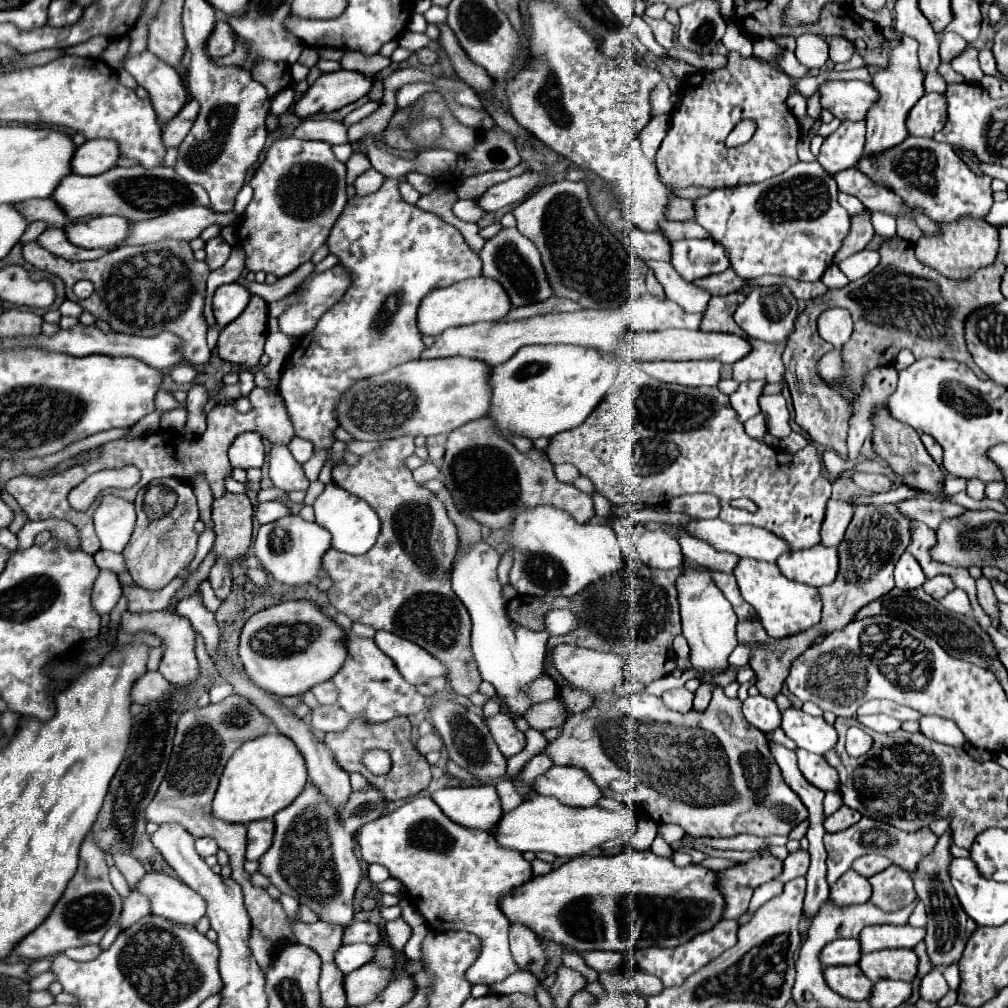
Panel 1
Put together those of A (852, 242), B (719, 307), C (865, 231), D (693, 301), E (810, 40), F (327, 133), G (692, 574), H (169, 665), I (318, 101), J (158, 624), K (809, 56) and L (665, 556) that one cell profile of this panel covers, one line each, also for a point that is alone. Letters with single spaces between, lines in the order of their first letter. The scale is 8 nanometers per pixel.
A C
B
D
E K
F
G
H J
I
L

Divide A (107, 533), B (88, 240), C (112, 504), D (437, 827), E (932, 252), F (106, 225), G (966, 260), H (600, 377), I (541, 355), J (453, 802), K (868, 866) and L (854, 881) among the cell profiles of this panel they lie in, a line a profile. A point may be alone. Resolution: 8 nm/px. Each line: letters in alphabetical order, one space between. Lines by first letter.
A C
B F
D
E G
H I
J
K
L

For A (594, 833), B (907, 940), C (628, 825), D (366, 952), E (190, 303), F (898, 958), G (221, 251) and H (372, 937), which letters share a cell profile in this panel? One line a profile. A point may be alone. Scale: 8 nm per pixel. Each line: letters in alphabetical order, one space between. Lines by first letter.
A C
B
D
E
F
G
H

